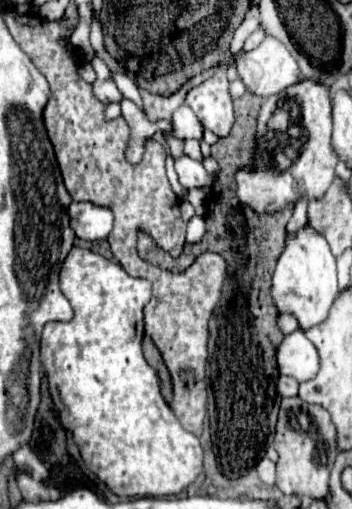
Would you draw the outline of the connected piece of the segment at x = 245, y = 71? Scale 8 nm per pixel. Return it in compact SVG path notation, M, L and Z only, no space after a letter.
M268 35L258 49L244 53L236 69L246 87L262 97L276 95L300 79L298 61L284 43L272 35Z

